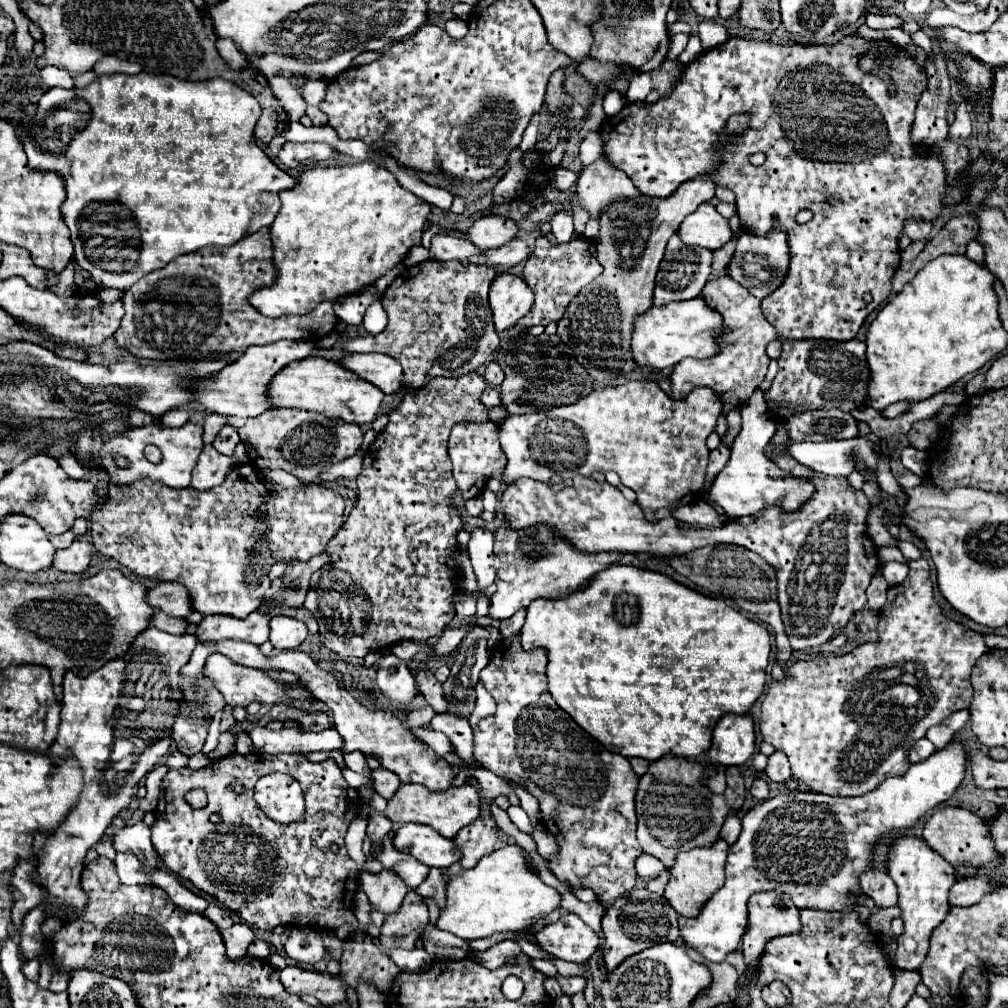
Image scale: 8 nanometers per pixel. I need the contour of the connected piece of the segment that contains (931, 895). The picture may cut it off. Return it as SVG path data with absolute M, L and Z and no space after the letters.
M903 836L893 842L889 852L889 876L899 890L899 910L903 920L903 934L897 938L895 966L903 970L919 970L927 950L931 932L945 920L949 912L949 890L955 884L955 868L933 852L923 838Z

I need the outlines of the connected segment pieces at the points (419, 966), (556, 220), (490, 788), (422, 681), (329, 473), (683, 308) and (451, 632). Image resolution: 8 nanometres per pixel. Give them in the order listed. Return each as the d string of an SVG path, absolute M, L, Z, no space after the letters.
M403 948L389 950L389 958L401 970L423 970L425 966L429 966L429 960L431 960L425 950L403 950Z
M561 210L551 218L551 232L559 244L573 238L573 216L569 210Z
M477 766L475 772L473 772L473 778L475 778L477 784L479 784L479 795L481 801L480 816L490 816L491 800L499 796L499 794L507 794L507 798L509 798L511 805L520 804L519 798L517 798L515 792L505 784L505 780L499 778L497 774L493 774L491 770L485 770L485 768Z
M423 668L423 670L415 672L415 680L417 680L419 692L425 696L425 700L429 702L429 706L435 712L445 712L443 690L441 690L441 684L435 680L435 674L429 668Z
M357 452L355 456L323 470L321 480L323 482L333 482L337 478L357 478L361 474L361 470L363 470L363 452Z
M703 298L669 302L663 308L653 306L649 312L635 320L633 330L633 358L639 366L649 366L655 370L673 368L683 358L709 358L721 350L719 336L723 334L723 316L713 310Z
M463 624L463 626L455 626L455 628L447 628L447 630L441 634L439 642L433 646L433 652L435 652L437 656L445 656L445 654L453 652L455 646L457 646L457 644L461 642L461 638L465 636L467 628L469 628L467 624Z

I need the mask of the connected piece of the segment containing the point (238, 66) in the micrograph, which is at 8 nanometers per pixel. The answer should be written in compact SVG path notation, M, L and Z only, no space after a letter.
M219 38L217 40L217 50L223 56L225 62L229 62L229 66L233 66L233 70L243 70L247 68L247 60L245 56L239 52L239 48L235 46L233 40L229 38Z

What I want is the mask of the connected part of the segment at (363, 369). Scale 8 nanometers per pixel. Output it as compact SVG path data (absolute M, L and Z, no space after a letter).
M347 354L341 360L341 366L349 368L351 372L359 374L363 380L375 384L385 394L397 392L403 386L403 370L397 360L385 354Z

